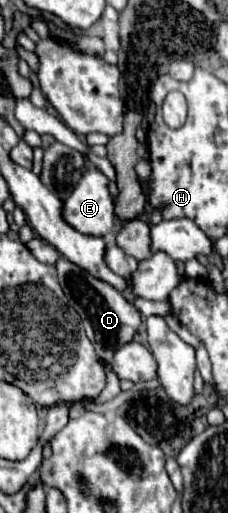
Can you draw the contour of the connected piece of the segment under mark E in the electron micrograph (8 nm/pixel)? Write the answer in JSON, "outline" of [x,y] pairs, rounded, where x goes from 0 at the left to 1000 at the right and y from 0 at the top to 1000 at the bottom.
{"outline":[[[377,331],[307,386],[281,394],[272,425],[386,460],[465,460],[500,433],[500,386],[474,374],[474,347],[439,331]]]}

